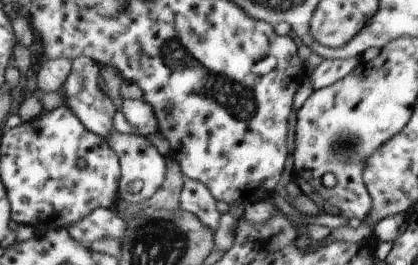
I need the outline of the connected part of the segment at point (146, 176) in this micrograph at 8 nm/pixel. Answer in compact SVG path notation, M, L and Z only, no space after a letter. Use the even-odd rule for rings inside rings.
M112 130L106 140L118 155L120 166L118 198L128 204L140 204L154 196L163 184L164 172L167 172L167 168L164 168L165 160L162 160L159 151L145 137L136 134L122 134L118 130Z

